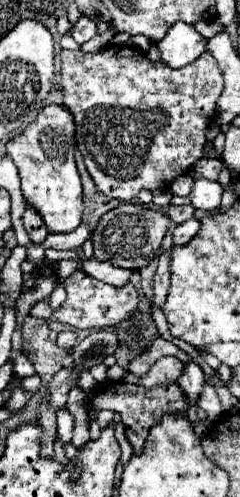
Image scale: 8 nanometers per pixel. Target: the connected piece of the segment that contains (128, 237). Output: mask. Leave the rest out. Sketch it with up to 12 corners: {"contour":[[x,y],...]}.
{"contour":[[141,204],[103,214],[93,256],[141,270],[171,218]]}

